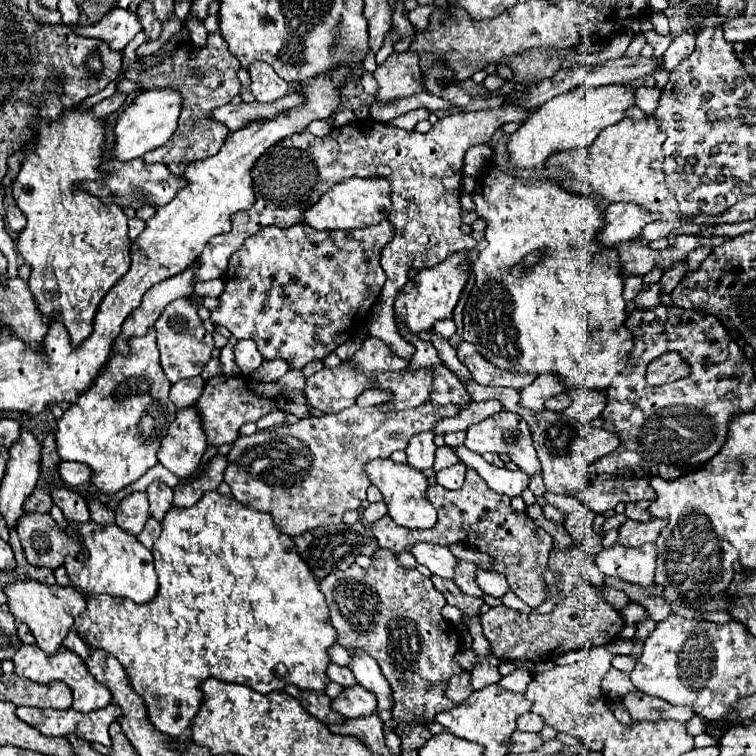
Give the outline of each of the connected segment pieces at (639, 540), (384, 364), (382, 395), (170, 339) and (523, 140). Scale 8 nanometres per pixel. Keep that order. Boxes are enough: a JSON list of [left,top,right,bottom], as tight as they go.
[[619,517,667,547],[351,337,409,373],[357,389,391,407],[155,299,213,383],[507,85,635,169]]

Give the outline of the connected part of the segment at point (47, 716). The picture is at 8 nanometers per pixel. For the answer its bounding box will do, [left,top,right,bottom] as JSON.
[17,703,119,747]

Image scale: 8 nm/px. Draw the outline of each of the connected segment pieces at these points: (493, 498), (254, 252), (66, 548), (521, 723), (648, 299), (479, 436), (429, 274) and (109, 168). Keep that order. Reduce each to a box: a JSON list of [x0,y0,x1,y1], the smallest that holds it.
[[371,469,553,607],[211,221,393,369],[17,513,81,569],[517,711,543,733],[633,283,663,307],[465,411,541,475],[395,251,469,333],[79,159,183,209]]

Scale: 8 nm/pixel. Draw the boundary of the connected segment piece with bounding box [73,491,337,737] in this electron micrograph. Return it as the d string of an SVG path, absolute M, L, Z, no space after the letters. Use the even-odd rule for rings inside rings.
M207 491L193 507L187 509L179 509L179 507L171 507L163 519L163 531L159 535L159 539L153 543L154 567L159 577L159 591L157 595L143 605L133 603L131 599L123 599L123 597L111 597L111 595L85 595L87 599L87 609L77 617L75 621L75 629L79 635L87 637L87 643L95 649L105 649L107 653L113 653L121 665L125 667L131 687L143 697L145 707L147 707L147 715L149 721L153 723L153 727L169 737L179 737L187 731L191 719L197 715L199 703L201 703L201 691L197 689L197 685L201 681L205 681L207 677L215 677L221 681L229 681L229 683L243 683L253 687L259 693L269 693L269 691L281 691L285 685L297 685L299 689L309 689L315 693L323 693L325 685L329 683L329 677L325 675L325 669L329 665L329 655L327 649L335 643L335 635L333 635L333 627L329 627L329 611L327 611L327 603L323 599L323 593L319 591L319 583L313 577L313 573L309 571L309 565L301 559L301 555L297 553L293 539L289 535L285 535L275 523L273 517L269 513L261 513L255 509L249 509L245 505L241 505L239 501L235 501L233 497L221 495L219 491Z

